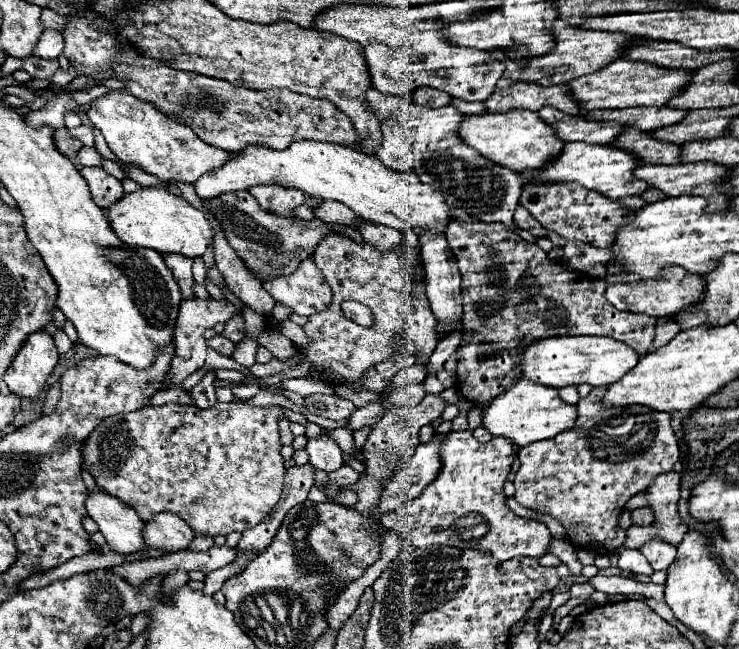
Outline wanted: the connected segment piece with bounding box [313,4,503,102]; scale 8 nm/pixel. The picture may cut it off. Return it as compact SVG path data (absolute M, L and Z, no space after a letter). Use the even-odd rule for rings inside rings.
M337 4L335 8L319 12L313 26L357 42L367 60L373 86L383 94L405 96L409 102L413 100L411 92L417 86L433 86L461 100L485 100L495 90L503 72L501 62L491 60L485 52L451 46L447 38L439 34L441 26L446 26L440 19L409 20L403 8Z

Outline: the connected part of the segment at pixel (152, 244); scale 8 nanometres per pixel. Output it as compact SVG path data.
M139 188L119 198L109 210L111 230L131 246L143 246L157 252L175 252L183 256L203 256L205 248L213 242L213 230L203 212L193 208L181 196L175 196L163 188Z

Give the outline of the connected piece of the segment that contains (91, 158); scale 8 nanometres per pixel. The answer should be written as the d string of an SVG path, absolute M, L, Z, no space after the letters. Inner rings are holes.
M83 146L77 152L77 160L81 162L81 166L101 166L101 156L94 147Z

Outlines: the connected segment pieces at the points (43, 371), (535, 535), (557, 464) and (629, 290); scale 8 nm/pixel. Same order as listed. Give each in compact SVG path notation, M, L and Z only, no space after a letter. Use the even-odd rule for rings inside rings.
M35 332L17 352L3 380L13 394L35 400L41 396L57 360L59 352L53 344L53 338L47 332Z
M447 432L439 450L441 470L437 478L411 502L397 512L403 520L395 526L395 534L405 538L413 548L453 546L473 548L509 560L515 556L539 558L547 554L551 534L545 524L529 518L519 518L505 506L503 482L511 470L513 444L505 438L477 442L471 432Z
M593 388L587 398L581 398L577 402L577 420L569 432L559 432L559 436L551 440L539 440L539 444L519 448L517 456L521 460L521 468L517 470L513 480L515 500L521 506L537 514L549 514L551 518L555 518L567 530L567 542L595 556L611 554L623 546L625 530L619 528L617 518L625 502L633 494L647 490L655 476L671 472L681 460L679 438L671 426L671 416L667 412L655 412L643 406L603 408L603 394L605 388Z
M678 266L664 268L662 278L655 280L639 280L635 284L609 284L605 290L605 298L617 308L627 312L641 312L653 318L663 318L681 312L683 308L699 302L703 296L703 278L691 272L685 272Z

